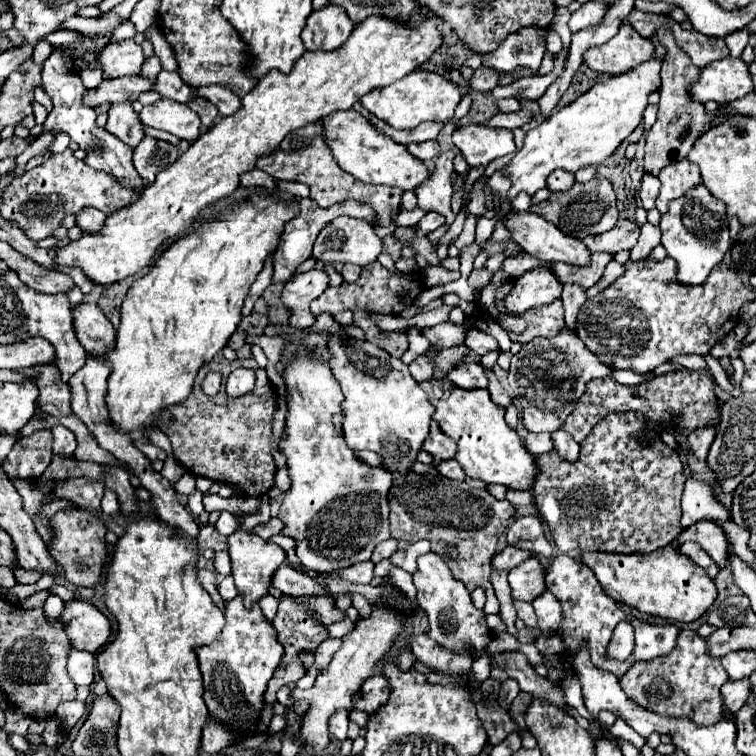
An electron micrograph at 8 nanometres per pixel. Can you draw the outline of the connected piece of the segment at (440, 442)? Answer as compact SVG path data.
M434 420L430 424L430 436L426 438L426 442L424 442L422 448L428 450L436 458L436 462L438 460L454 458L454 452L456 452L456 444L440 430L438 422L434 422Z

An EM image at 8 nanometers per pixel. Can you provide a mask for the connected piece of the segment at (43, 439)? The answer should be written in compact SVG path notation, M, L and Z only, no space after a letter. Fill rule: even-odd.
M42 428L22 440L16 440L14 448L2 462L10 480L16 478L32 478L46 470L52 458L52 436L50 428Z

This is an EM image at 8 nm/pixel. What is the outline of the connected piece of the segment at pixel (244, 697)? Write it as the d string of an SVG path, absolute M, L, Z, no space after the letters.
M240 594L234 600L226 602L224 616L226 624L222 638L218 638L214 646L198 648L198 662L204 676L204 702L210 710L210 718L234 734L232 746L242 746L246 738L258 732L260 716L266 706L264 692L268 680L284 656L284 648L278 642L274 626L264 620L260 606L248 610Z

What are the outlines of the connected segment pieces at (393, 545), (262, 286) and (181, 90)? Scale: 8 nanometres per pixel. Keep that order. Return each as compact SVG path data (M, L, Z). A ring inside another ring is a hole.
M390 538L390 540L386 540L386 542L382 542L382 544L376 546L376 550L374 550L374 554L372 554L372 562L376 564L376 562L380 562L382 558L390 558L396 550L398 550L398 540Z
M274 252L268 256L268 260L264 262L264 268L262 272L258 274L258 278L254 280L254 284L250 286L250 292L246 296L246 302L244 302L244 308L242 308L242 314L250 314L252 308L254 308L254 302L262 296L262 292L270 286L272 282L272 274L274 274Z
M162 70L158 74L152 90L158 92L162 98L170 98L176 102L188 102L196 94L196 90L192 86L184 84L176 72L166 72L166 70Z

